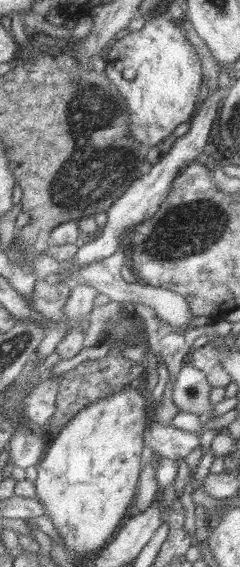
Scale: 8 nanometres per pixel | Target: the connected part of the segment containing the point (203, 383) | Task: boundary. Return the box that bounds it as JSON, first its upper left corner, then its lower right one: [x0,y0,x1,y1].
[172,361,212,420]

